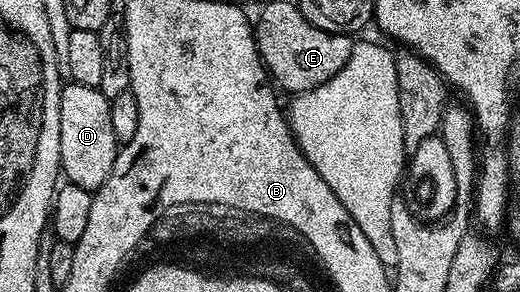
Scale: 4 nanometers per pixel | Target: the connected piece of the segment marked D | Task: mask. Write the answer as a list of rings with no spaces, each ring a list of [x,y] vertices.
[[[65,83],[61,86],[61,106],[59,107],[59,155],[61,156],[61,173],[64,180],[75,187],[96,191],[107,183],[111,167],[117,158],[119,143],[115,139],[115,130],[111,127],[110,98],[104,97],[97,87]]]

